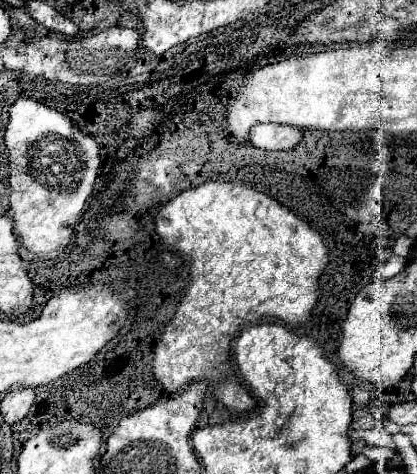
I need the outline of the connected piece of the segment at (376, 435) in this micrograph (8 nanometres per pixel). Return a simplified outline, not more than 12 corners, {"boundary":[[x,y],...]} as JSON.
{"boundary":[[385,429],[349,431],[351,443],[395,449]]}

